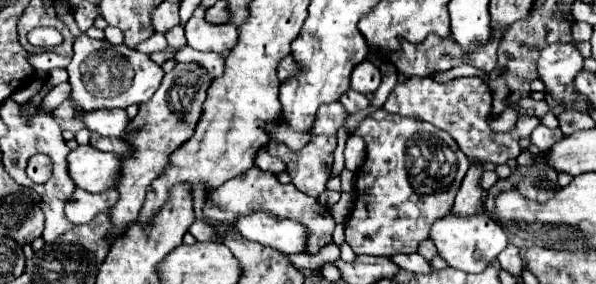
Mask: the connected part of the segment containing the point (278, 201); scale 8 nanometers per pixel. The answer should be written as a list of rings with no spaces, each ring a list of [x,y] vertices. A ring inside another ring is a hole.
[[[248,169],[240,177],[232,177],[232,181],[224,181],[224,185],[210,191],[210,201],[204,205],[204,217],[208,217],[210,225],[214,221],[218,223],[230,223],[234,225],[234,219],[238,215],[250,215],[250,213],[264,211],[272,213],[280,218],[294,219],[300,221],[308,229],[308,241],[306,251],[308,255],[320,253],[322,247],[332,243],[332,231],[334,231],[334,219],[326,207],[318,203],[318,199],[308,197],[306,193],[300,193],[292,183],[282,185],[276,175],[264,173],[262,169]]]

